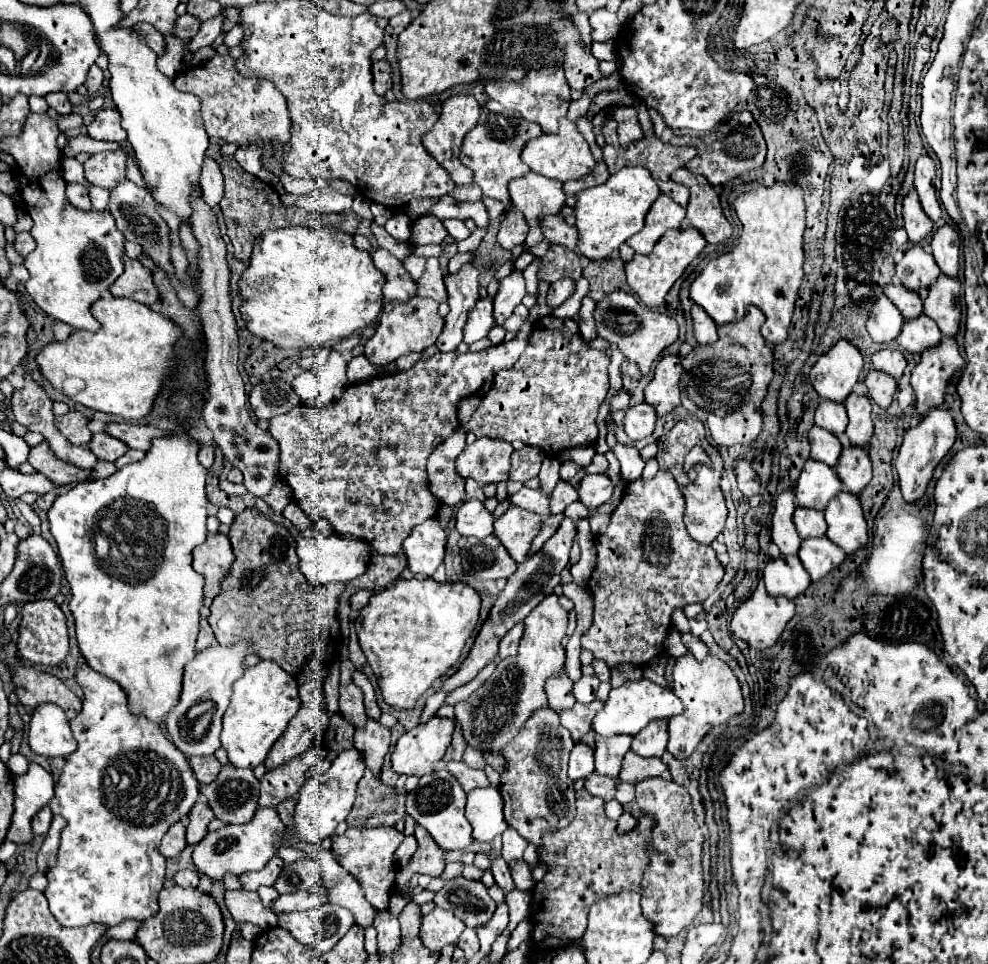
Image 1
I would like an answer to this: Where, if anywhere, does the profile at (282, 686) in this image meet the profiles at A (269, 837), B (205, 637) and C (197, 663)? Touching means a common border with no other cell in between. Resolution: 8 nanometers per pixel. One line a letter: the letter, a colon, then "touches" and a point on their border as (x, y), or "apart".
A: apart
B: apart
C: touches (228, 706)

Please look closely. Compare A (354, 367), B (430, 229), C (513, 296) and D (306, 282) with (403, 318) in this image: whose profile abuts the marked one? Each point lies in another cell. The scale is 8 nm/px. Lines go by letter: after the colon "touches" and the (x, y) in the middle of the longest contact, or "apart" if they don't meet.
A: touches (369, 361)
B: apart
C: apart
D: touches (379, 313)

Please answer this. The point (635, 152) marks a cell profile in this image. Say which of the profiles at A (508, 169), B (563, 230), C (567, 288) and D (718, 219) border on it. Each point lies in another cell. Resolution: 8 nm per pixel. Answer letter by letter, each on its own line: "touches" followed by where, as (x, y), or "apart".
A: apart
B: apart
C: apart
D: touches (681, 183)

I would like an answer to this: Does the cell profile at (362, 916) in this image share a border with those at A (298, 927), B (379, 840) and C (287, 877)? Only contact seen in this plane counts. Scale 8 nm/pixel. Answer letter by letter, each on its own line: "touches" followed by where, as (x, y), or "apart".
A: touches (346, 909)
B: touches (355, 878)
C: touches (320, 867)

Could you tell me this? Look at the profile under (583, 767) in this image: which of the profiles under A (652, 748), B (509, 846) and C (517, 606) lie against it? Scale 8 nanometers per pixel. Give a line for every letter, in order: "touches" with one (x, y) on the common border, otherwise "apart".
A: apart
B: apart
C: apart

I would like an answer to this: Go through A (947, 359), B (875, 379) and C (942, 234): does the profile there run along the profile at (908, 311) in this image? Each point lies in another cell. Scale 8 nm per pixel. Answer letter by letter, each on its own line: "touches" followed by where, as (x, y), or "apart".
A: apart
B: apart
C: apart

